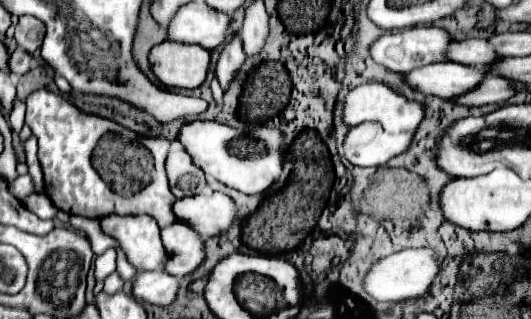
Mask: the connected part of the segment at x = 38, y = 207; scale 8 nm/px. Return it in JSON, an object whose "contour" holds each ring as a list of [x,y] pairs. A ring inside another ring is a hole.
{"contour":[[[31,193],[31,195],[23,201],[23,205],[25,205],[31,213],[35,213],[37,217],[41,217],[41,219],[53,219],[55,213],[57,213],[57,207],[49,201],[47,195]]]}

